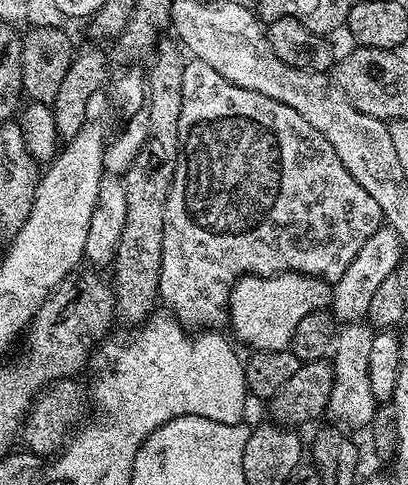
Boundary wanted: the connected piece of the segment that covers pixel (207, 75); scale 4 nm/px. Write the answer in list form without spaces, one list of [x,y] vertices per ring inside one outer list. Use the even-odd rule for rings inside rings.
[[[193,58],[191,61],[184,63],[184,72],[182,73],[182,113],[178,117],[178,141],[180,142],[180,156],[176,159],[176,168],[174,169],[174,181],[170,185],[170,193],[166,201],[166,213],[164,214],[164,232],[162,233],[162,265],[160,266],[160,293],[159,298],[165,303],[167,310],[174,314],[174,318],[179,323],[184,324],[185,328],[193,329],[220,329],[228,323],[228,298],[232,292],[232,285],[237,279],[241,279],[244,275],[284,275],[289,269],[295,268],[299,275],[311,275],[317,279],[325,281],[334,281],[338,277],[342,277],[342,273],[346,273],[346,269],[350,265],[350,261],[354,261],[354,257],[358,253],[358,249],[362,249],[362,245],[366,245],[368,239],[373,238],[377,234],[376,231],[382,227],[382,216],[378,209],[378,201],[374,201],[374,197],[370,197],[370,193],[366,193],[366,189],[362,189],[362,185],[358,185],[358,181],[354,181],[354,177],[350,177],[350,173],[346,173],[346,165],[342,165],[342,161],[338,161],[338,153],[334,153],[334,149],[324,140],[322,133],[318,133],[310,124],[308,124],[302,116],[295,113],[285,113],[280,109],[272,109],[265,119],[256,119],[251,123],[251,119],[260,111],[262,100],[258,93],[242,89],[238,85],[234,85],[230,81],[226,81],[218,73],[214,73],[214,69],[210,69],[210,65],[203,63],[201,59]],[[253,135],[254,138],[260,139],[260,148],[257,149],[256,163],[252,163],[252,159],[248,156],[248,138]]]

